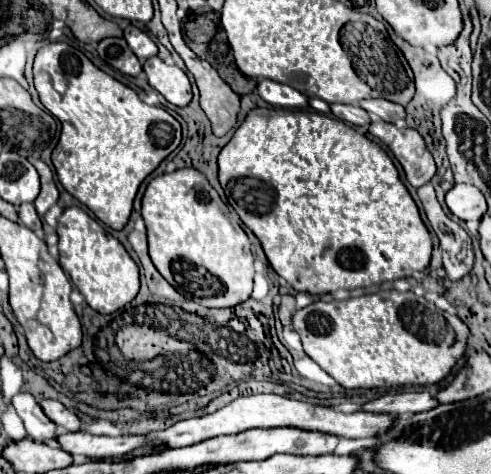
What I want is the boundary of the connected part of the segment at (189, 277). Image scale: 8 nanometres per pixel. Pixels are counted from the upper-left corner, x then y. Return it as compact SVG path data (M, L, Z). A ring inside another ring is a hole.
M180 168L170 174L160 174L146 186L142 198L142 218L148 230L148 250L156 270L184 296L192 294L192 284L200 288L200 292L210 294L206 306L208 308L232 308L242 304L252 294L252 252L250 240L238 220L230 214L228 206L220 200L218 192L210 186L202 172L196 168Z

